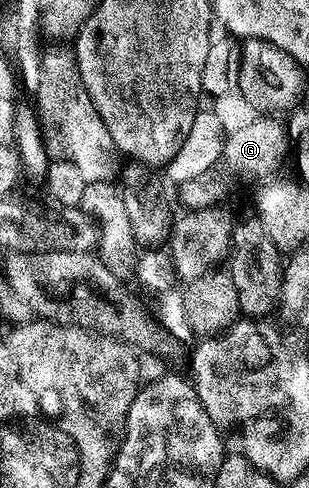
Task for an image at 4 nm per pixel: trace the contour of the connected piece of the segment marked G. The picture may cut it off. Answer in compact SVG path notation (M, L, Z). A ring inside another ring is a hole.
M256 114L249 122L247 116L237 116L233 128L223 133L223 148L219 158L198 178L178 185L179 200L189 212L214 209L227 199L239 185L254 186L270 181L291 152L291 139L288 125L277 116ZM273 175L273 176L272 176Z

